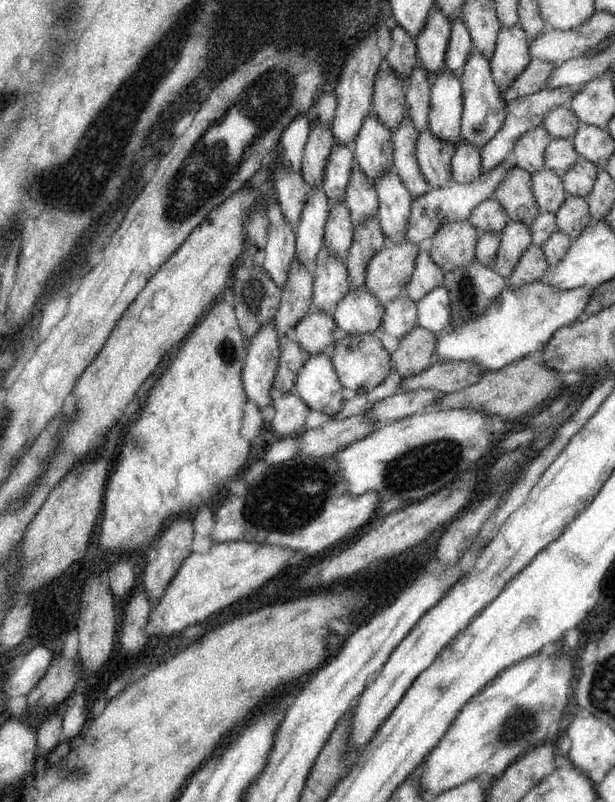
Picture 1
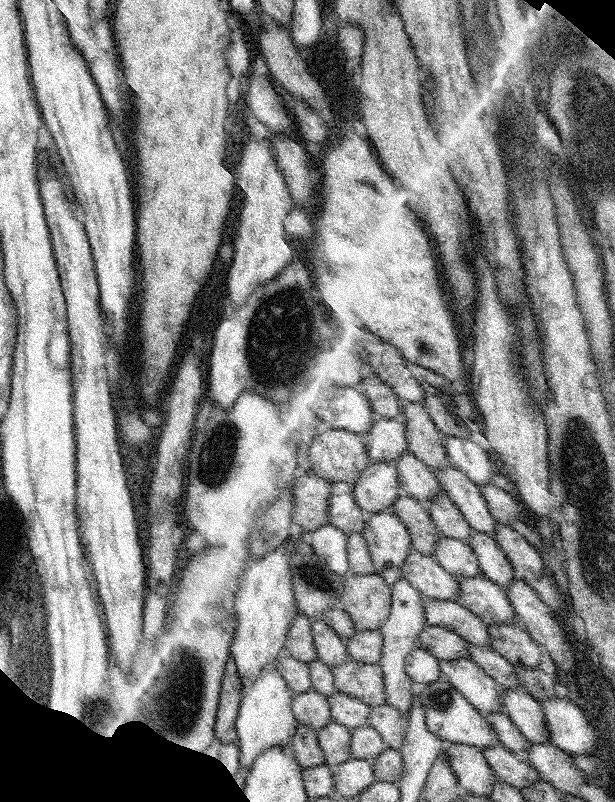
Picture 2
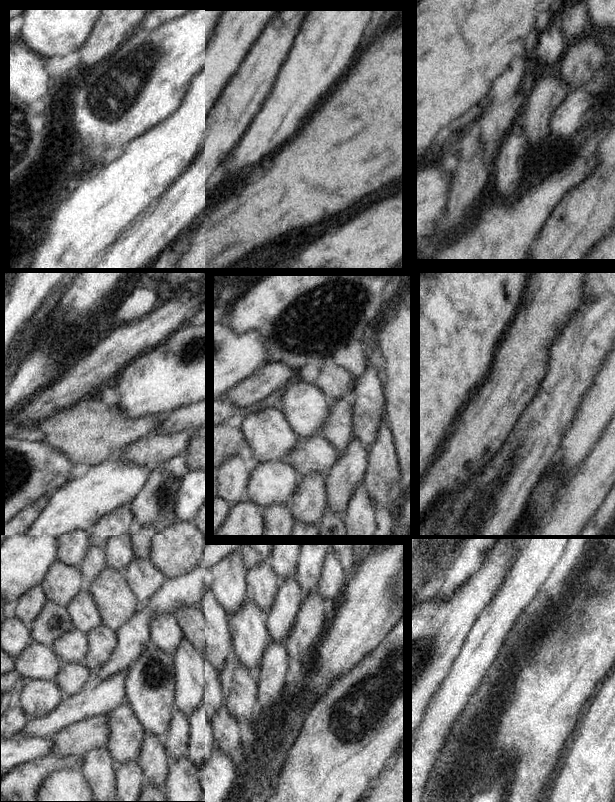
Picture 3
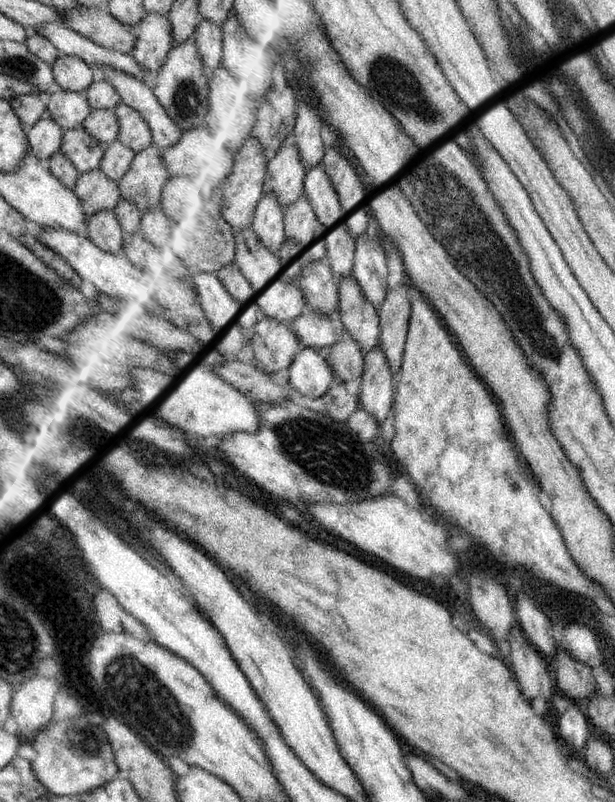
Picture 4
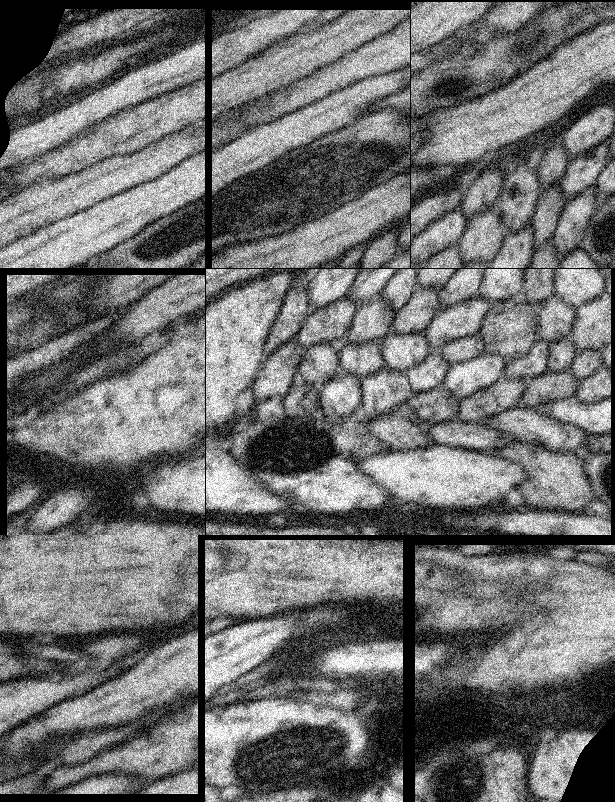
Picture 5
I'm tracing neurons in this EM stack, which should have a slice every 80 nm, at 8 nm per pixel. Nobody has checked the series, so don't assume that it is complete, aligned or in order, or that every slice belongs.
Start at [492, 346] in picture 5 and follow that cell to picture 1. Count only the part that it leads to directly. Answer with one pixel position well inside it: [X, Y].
[453, 246]

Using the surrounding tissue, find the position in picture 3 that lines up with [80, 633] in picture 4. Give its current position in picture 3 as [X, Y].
[67, 142]

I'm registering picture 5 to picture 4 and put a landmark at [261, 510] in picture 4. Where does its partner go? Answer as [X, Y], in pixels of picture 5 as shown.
[304, 530]

